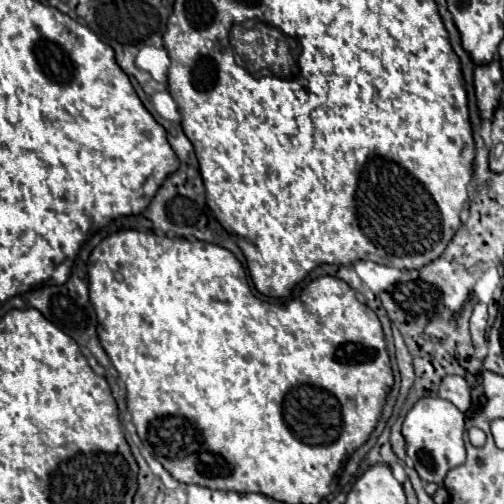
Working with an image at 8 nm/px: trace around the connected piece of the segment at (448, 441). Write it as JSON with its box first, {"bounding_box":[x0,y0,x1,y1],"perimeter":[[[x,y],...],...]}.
{"bounding_box":[402,397,466,485],"perimeter":[[[440,397],[418,399],[414,407],[408,411],[402,425],[402,435],[406,439],[408,457],[414,461],[414,469],[424,481],[442,485],[446,473],[464,463],[466,459],[466,449],[464,449],[464,439],[462,439],[464,421],[466,421],[464,413]]]}

